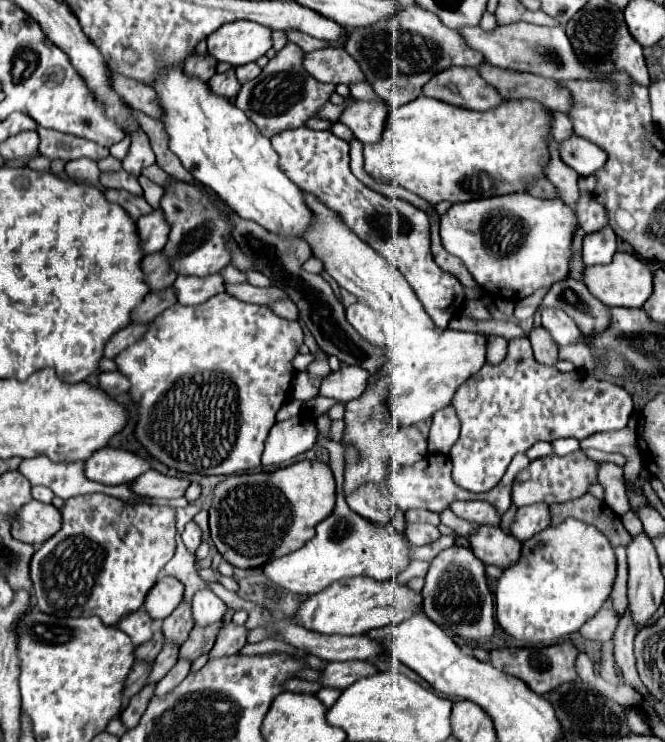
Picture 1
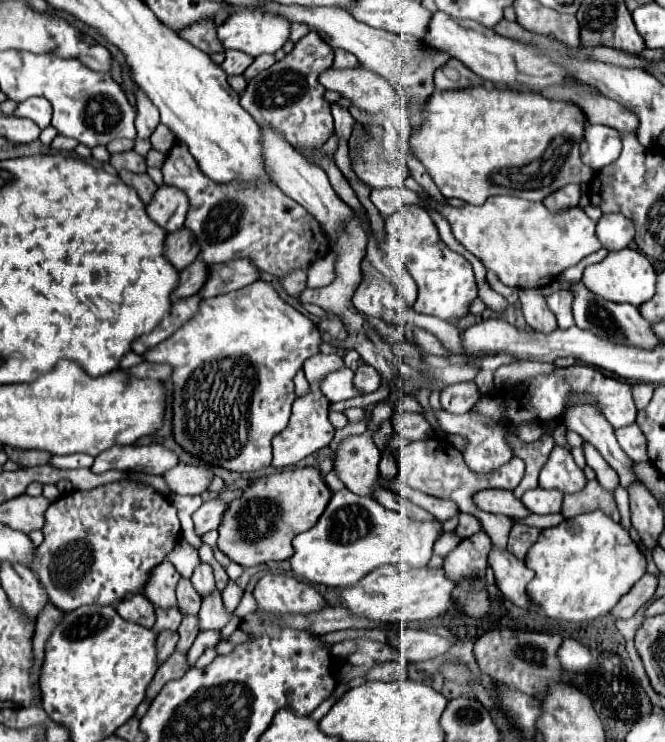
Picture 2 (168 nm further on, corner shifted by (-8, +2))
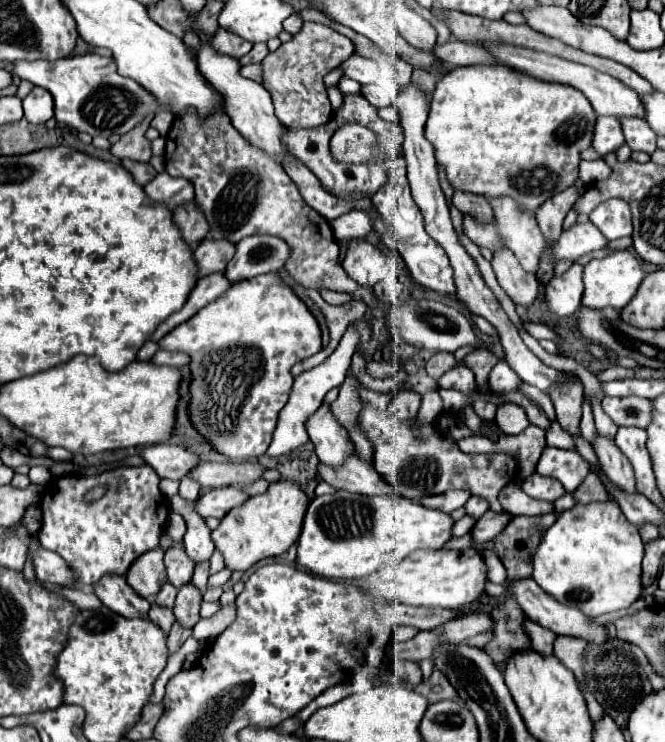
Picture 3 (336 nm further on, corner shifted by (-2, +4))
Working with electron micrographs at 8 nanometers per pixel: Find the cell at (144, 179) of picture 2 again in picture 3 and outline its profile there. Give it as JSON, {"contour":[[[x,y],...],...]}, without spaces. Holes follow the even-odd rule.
{"contour":[[[122,159],[120,161],[122,163],[122,167],[128,171],[128,173],[132,173],[132,177],[134,177],[134,181],[138,183],[138,185],[148,185],[154,177],[156,177],[156,171],[148,165],[148,163],[136,163],[136,161],[130,161],[130,159]]]}

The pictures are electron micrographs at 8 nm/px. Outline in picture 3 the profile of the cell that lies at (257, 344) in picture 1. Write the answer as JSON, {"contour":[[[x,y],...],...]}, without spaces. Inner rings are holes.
{"contour":[[[266,273],[232,285],[192,319],[172,329],[162,341],[158,341],[158,345],[164,351],[182,351],[190,355],[190,423],[214,451],[222,453],[232,463],[242,463],[266,453],[276,429],[278,413],[286,405],[292,389],[294,379],[290,367],[300,359],[318,353],[322,349],[322,339],[320,327],[308,307],[280,281],[276,273]]]}

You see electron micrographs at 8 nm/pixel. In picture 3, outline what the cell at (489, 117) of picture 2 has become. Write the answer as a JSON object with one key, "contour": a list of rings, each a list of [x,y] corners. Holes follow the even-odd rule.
{"contour":[[[470,65],[470,67],[456,67],[448,71],[434,89],[432,95],[432,109],[430,117],[426,123],[426,139],[434,145],[436,161],[440,167],[446,171],[446,179],[452,185],[454,191],[462,193],[472,193],[472,195],[484,195],[484,197],[502,197],[510,195],[512,199],[518,199],[522,207],[530,207],[530,211],[536,211],[546,199],[556,195],[558,191],[568,189],[576,179],[578,179],[578,163],[580,163],[580,151],[590,147],[590,139],[594,133],[594,123],[596,123],[596,113],[586,101],[586,97],[574,87],[558,85],[558,83],[538,83],[538,79],[526,79],[526,75],[514,75],[514,71],[506,71],[506,67],[494,67],[494,65]]]}

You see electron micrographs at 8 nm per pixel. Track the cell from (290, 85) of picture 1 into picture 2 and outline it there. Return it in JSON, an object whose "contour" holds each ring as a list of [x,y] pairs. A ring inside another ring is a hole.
{"contour":[[[310,31],[294,45],[292,53],[248,81],[248,87],[240,97],[240,105],[256,119],[258,125],[272,125],[296,149],[318,149],[334,133],[330,103],[324,99],[326,89],[318,83],[320,73],[330,69],[332,61],[334,49],[322,41],[318,33]]]}

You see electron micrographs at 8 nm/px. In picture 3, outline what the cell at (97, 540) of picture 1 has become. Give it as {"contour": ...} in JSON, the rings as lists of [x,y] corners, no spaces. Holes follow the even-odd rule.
{"contour":[[[148,465],[140,467],[118,467],[114,471],[104,471],[96,477],[78,477],[66,475],[52,479],[42,495],[42,527],[38,531],[38,539],[42,547],[58,553],[74,573],[72,587],[86,589],[94,587],[104,575],[126,575],[134,559],[156,549],[160,545],[160,537],[168,523],[168,499],[158,489],[160,477]],[[94,487],[106,487],[106,493],[96,501],[86,501],[86,493]]]}

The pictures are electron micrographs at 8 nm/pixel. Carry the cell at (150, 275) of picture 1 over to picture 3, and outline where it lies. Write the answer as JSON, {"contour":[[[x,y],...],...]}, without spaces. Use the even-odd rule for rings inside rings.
{"contour":[[[190,201],[186,207],[176,209],[174,223],[182,231],[182,239],[186,239],[190,247],[206,237],[206,219],[202,219],[202,211],[194,207],[194,201]]]}

